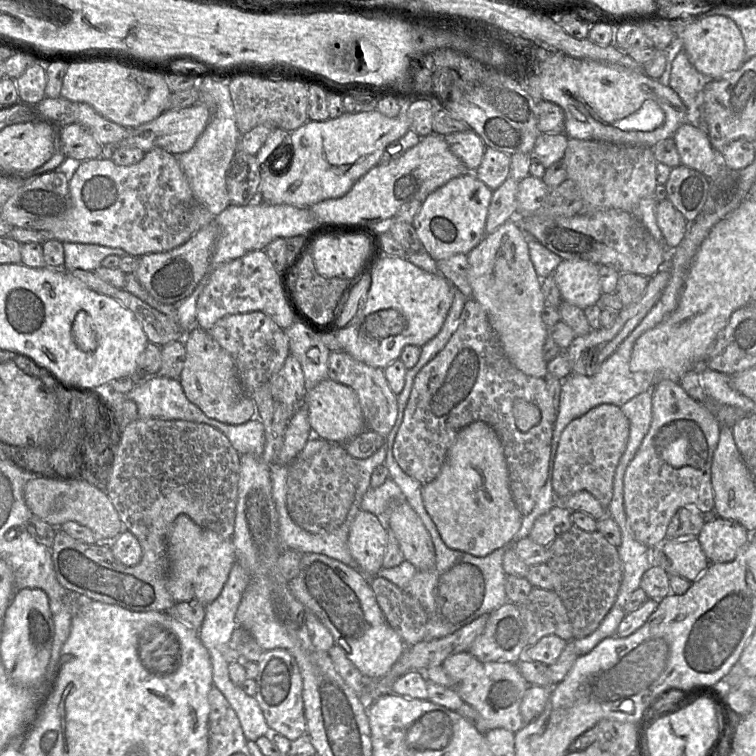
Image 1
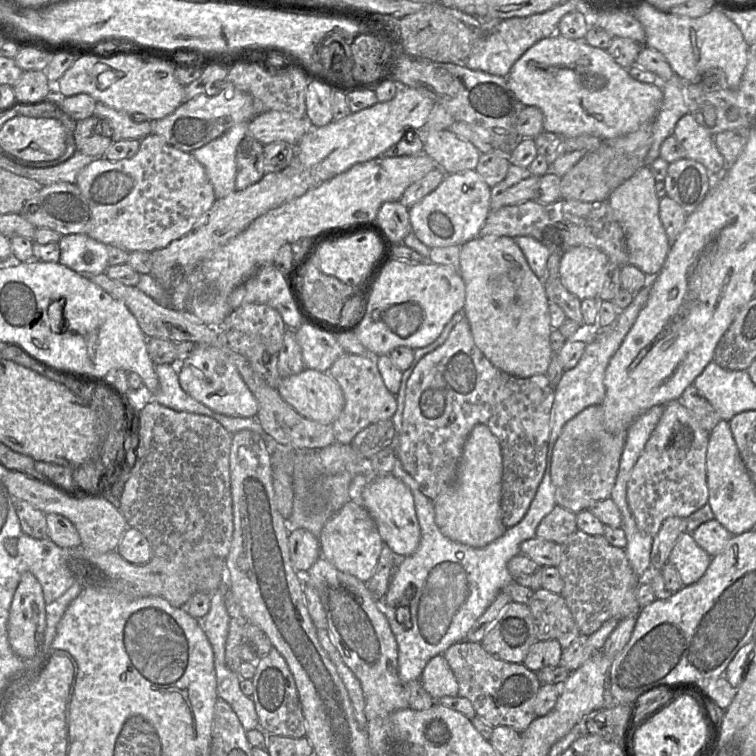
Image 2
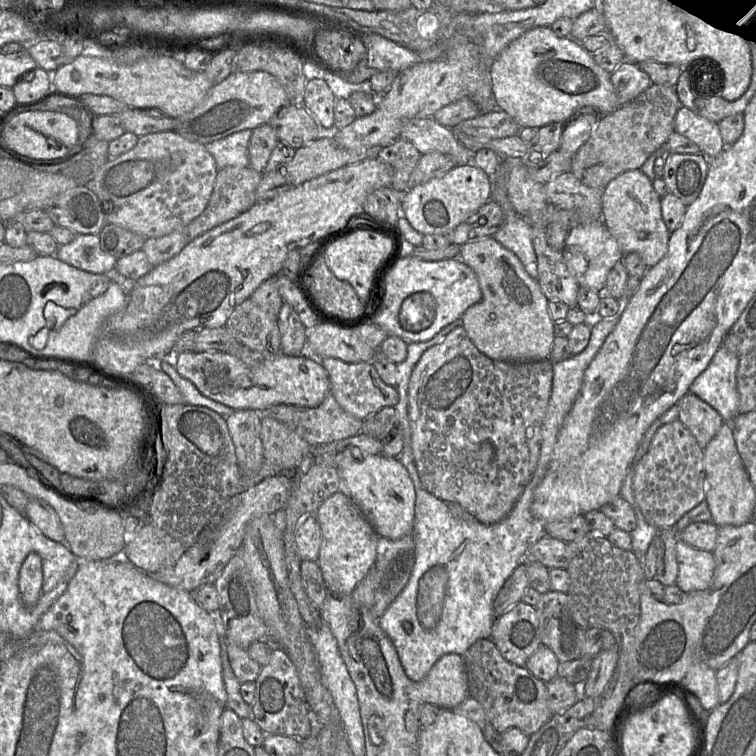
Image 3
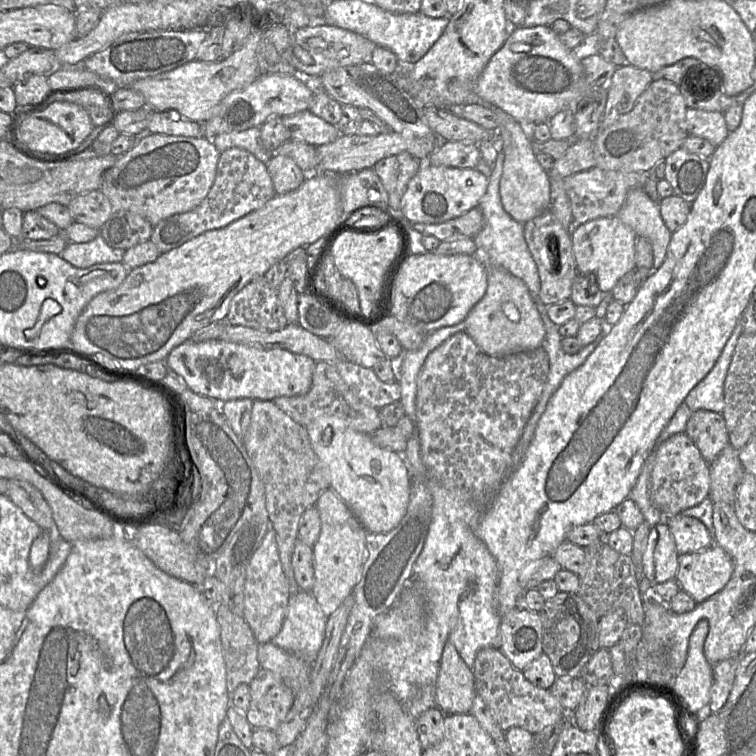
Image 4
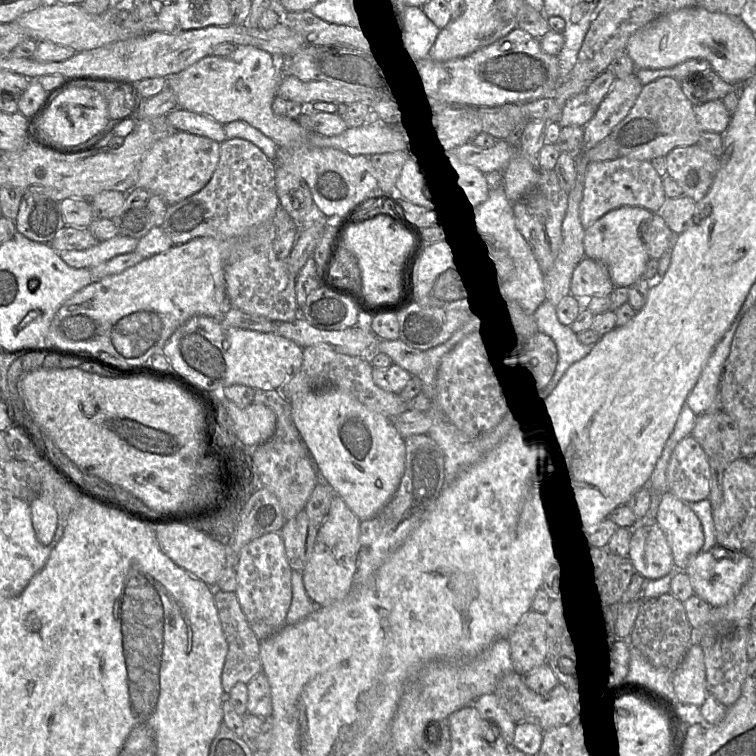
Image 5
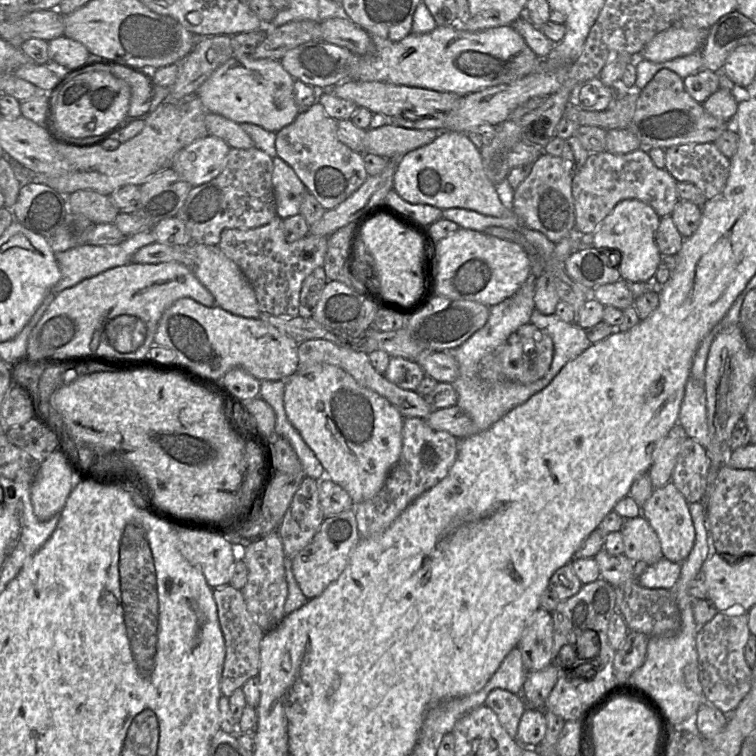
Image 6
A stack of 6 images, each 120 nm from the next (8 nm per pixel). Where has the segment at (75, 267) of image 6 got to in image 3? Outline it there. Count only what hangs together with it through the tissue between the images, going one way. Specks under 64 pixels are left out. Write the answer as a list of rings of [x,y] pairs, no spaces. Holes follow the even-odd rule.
[[[76,234],[70,243],[60,245],[54,255],[48,256],[55,256],[71,266],[95,274],[115,269],[118,261],[102,250],[99,234]]]

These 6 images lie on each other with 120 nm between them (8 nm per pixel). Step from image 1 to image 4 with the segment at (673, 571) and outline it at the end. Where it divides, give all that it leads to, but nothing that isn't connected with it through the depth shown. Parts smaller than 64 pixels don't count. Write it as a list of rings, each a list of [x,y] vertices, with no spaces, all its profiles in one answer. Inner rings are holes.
[[[718,545],[679,557],[676,580],[694,601],[702,603],[720,592],[734,570],[732,558]]]

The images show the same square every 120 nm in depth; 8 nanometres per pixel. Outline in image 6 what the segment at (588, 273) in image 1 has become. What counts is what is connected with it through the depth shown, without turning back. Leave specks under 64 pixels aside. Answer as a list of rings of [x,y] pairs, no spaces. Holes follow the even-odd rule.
[[[625,199],[618,202],[610,213],[601,221],[592,234],[591,245],[597,249],[607,249],[615,254],[610,257],[616,260],[619,257],[619,272],[621,279],[626,282],[653,281],[653,276],[660,263],[661,253],[655,241],[655,233],[659,226],[660,217],[648,204],[637,199]]]

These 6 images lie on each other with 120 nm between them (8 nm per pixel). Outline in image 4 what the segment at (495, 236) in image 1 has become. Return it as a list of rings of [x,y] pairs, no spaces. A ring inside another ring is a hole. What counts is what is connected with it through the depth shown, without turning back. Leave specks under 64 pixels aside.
[[[477,248],[473,256],[486,270],[487,290],[465,318],[465,332],[484,353],[493,357],[504,357],[541,347],[546,331],[537,309],[538,299],[520,278],[494,263],[483,248]]]

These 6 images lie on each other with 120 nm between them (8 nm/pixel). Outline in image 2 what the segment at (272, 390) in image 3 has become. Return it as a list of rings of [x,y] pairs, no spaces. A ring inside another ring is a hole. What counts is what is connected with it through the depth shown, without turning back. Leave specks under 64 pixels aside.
[[[198,345],[178,371],[182,389],[211,410],[227,416],[251,418],[257,415],[258,402],[242,379],[237,367],[220,349]],[[309,368],[280,378],[277,390],[300,415],[321,424],[333,424],[345,404],[340,385],[329,373]]]

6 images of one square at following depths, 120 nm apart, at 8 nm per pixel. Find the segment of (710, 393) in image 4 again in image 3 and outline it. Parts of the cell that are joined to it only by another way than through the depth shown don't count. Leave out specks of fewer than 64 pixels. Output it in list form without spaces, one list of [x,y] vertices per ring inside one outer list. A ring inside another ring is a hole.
[[[720,347],[708,367],[693,381],[689,392],[713,407],[725,422],[738,414],[737,369],[739,357]]]

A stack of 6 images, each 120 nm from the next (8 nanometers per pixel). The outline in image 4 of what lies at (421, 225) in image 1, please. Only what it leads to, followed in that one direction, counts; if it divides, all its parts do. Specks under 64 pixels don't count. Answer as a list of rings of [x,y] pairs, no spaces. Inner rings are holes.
[[[423,160],[418,172],[407,185],[400,209],[410,222],[443,223],[478,206],[487,187],[488,178],[478,168],[434,166]]]

